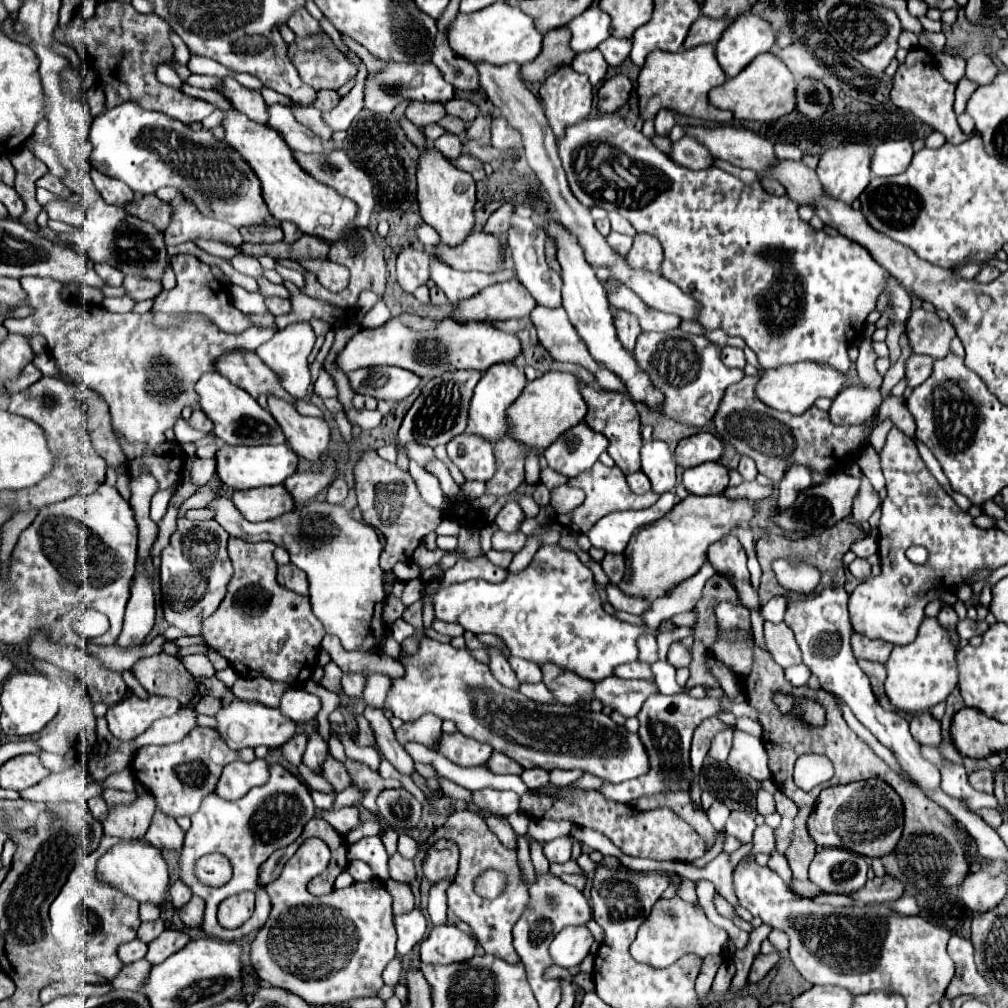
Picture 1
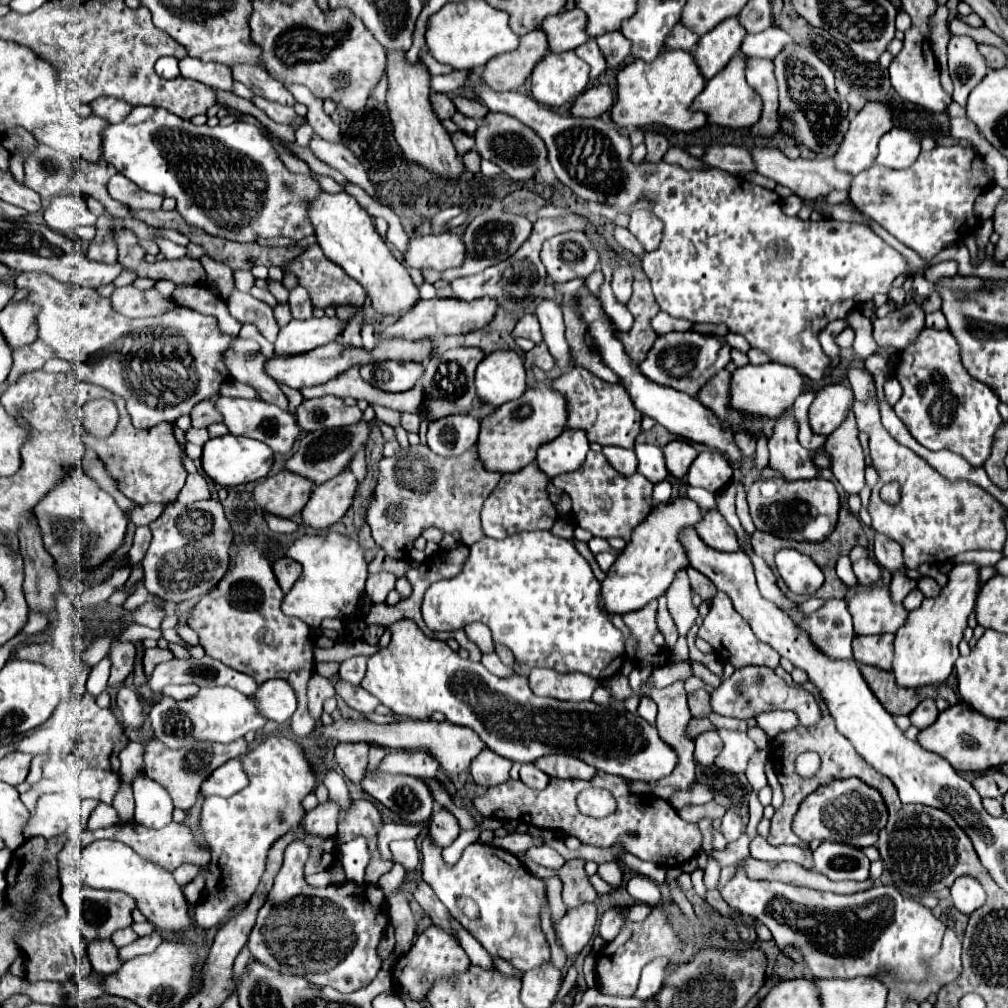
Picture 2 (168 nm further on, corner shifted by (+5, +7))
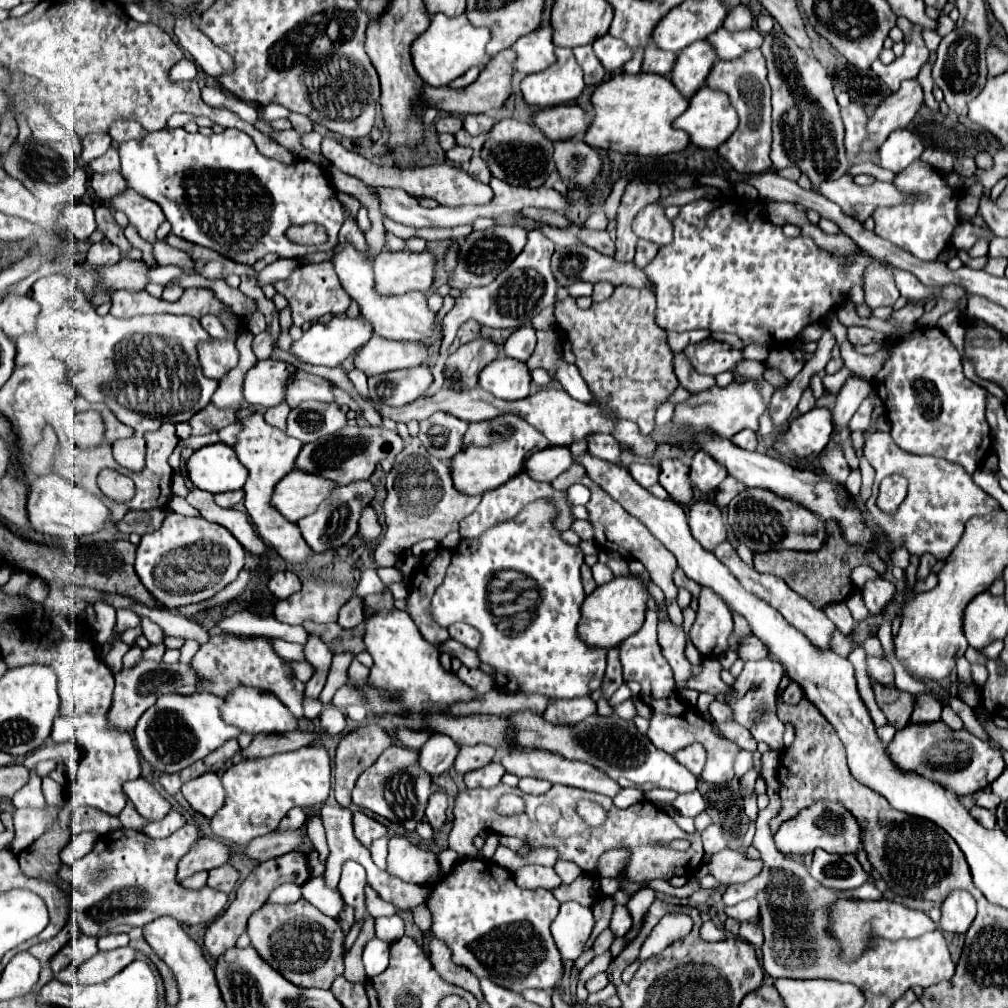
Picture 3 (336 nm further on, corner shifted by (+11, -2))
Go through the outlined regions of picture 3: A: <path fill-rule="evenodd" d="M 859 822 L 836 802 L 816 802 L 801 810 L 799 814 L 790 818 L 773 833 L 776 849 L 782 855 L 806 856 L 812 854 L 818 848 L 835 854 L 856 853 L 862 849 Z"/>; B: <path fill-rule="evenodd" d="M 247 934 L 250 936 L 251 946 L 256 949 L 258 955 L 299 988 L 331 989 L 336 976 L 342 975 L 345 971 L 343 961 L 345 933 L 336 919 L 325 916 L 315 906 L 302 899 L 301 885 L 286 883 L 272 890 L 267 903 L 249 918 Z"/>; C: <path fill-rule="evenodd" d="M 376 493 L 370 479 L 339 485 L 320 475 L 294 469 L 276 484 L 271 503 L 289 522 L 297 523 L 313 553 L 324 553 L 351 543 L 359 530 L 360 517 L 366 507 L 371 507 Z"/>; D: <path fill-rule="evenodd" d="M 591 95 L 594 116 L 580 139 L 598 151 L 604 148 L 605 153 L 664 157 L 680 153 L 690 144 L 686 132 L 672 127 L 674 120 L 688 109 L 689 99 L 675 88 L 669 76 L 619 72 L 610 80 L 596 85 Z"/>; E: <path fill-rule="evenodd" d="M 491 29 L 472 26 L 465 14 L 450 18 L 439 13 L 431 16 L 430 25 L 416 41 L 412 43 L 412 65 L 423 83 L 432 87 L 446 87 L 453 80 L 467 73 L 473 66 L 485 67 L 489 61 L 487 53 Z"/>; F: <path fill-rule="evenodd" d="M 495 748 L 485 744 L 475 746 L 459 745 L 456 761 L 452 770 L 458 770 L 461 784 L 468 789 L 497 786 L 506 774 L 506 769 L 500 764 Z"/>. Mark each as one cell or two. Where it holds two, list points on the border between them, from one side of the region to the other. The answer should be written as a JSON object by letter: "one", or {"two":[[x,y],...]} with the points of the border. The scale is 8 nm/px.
{"A":"one","B":{"two":[[301,899],[292,903],[266,903]]},"C":{"two":[[338,484],[314,512],[301,517],[296,522]]},"D":"one","E":"one","F":{"two":[[496,760],[492,760],[486,765],[478,769],[472,769],[460,776]]}}

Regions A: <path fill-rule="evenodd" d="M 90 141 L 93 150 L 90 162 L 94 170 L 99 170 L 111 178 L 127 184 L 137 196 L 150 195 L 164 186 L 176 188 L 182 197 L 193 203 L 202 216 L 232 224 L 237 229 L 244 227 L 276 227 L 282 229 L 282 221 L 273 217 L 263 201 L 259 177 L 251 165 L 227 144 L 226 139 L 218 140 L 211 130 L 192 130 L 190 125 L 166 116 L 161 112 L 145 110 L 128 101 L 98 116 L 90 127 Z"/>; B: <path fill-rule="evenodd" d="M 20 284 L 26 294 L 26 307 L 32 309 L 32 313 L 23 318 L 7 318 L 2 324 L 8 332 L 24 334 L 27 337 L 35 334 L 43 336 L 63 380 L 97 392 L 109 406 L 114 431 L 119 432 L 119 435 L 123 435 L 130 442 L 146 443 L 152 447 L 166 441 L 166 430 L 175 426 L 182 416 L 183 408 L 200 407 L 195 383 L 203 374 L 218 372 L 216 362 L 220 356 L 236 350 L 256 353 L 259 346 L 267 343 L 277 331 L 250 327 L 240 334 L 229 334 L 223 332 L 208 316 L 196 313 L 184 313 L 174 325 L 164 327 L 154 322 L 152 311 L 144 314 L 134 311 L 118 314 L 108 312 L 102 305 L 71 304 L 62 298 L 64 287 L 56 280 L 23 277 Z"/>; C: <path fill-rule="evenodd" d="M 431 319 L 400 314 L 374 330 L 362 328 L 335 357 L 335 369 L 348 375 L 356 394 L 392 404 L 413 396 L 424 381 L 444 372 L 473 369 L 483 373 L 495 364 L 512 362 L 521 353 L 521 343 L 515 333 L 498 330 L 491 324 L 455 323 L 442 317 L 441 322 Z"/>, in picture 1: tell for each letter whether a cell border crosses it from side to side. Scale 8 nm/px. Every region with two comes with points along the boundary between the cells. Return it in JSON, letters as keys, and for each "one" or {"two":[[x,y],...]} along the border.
{"A":"one","B":"one","C":{"two":[[349,375],[353,370],[362,367],[394,365],[411,371],[423,381]]}}

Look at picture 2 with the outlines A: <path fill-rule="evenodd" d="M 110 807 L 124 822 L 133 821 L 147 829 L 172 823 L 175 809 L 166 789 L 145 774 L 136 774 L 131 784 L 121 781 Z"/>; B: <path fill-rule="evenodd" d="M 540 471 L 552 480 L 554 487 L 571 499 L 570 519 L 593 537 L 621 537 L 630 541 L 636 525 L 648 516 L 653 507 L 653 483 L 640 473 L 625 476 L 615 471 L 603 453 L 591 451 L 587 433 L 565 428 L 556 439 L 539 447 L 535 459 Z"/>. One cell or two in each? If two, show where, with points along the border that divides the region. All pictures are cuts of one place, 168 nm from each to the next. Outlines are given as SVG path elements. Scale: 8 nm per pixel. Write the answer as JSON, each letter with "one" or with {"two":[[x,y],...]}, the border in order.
{"A":{"two":[[131,784],[130,788],[134,799],[132,820]]},"B":{"two":[[590,449],[580,466],[574,470],[556,474],[551,479]]}}

